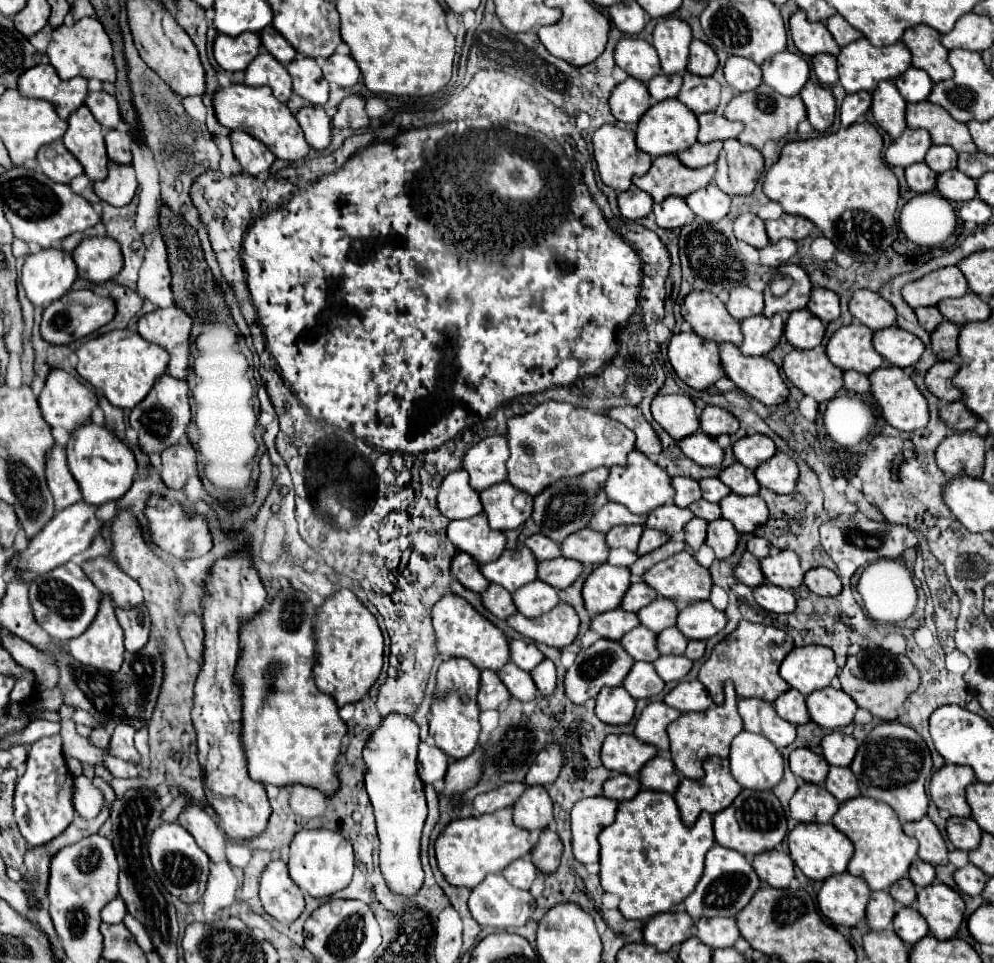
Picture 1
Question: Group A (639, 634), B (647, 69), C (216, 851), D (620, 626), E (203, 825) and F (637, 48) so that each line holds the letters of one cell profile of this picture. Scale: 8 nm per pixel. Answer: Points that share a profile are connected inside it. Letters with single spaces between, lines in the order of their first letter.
A
B F
C E
D

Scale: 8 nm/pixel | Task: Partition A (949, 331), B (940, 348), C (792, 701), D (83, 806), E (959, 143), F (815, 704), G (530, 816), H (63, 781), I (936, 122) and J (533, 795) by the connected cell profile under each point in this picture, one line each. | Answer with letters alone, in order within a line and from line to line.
A B
C
D
E I
F
G J
H

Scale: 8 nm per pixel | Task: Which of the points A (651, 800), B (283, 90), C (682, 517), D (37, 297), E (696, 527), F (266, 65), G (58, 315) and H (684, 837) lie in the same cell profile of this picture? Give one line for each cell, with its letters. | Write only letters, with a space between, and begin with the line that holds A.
A H
B F
C
D
E
G

